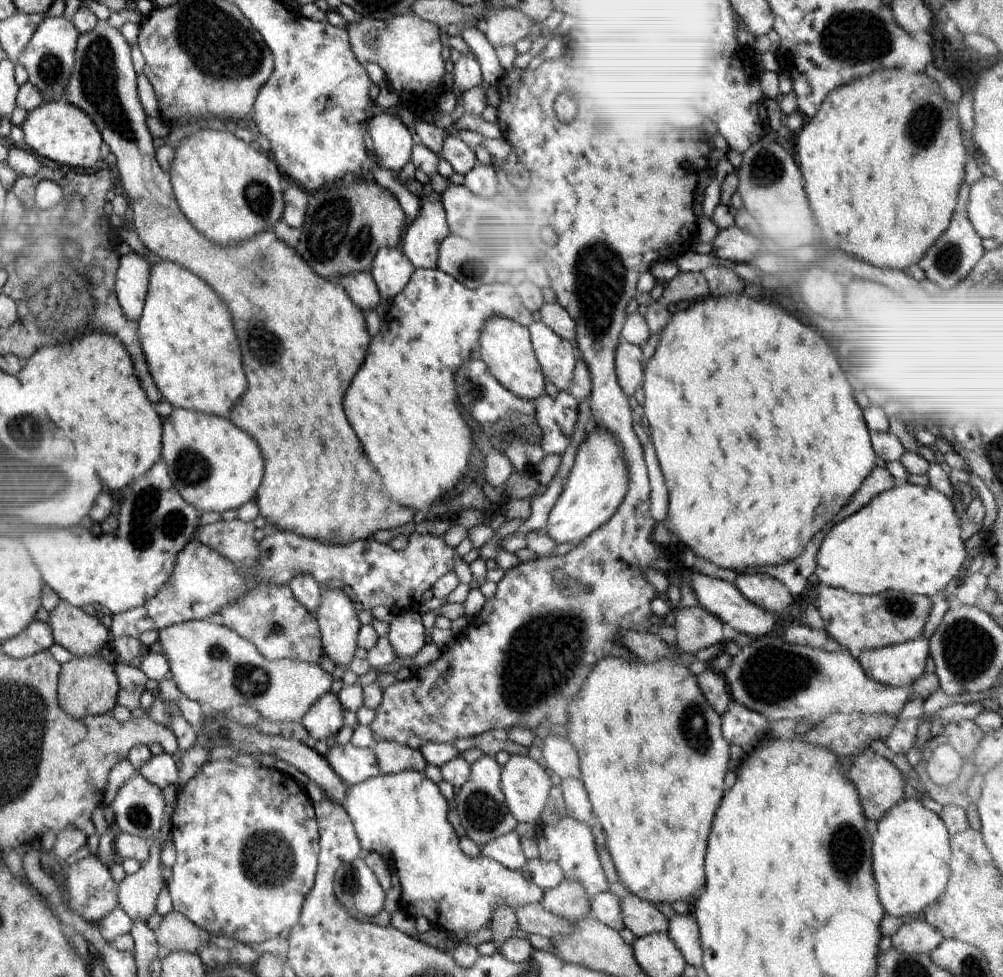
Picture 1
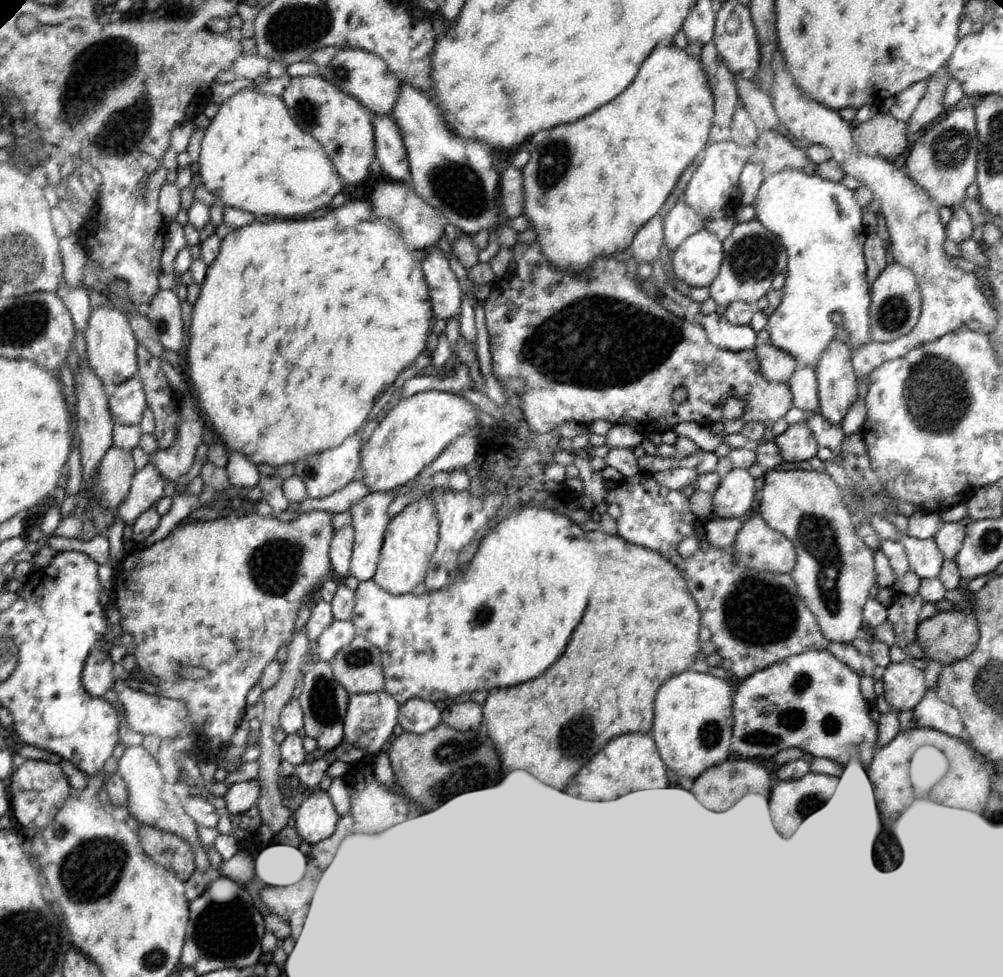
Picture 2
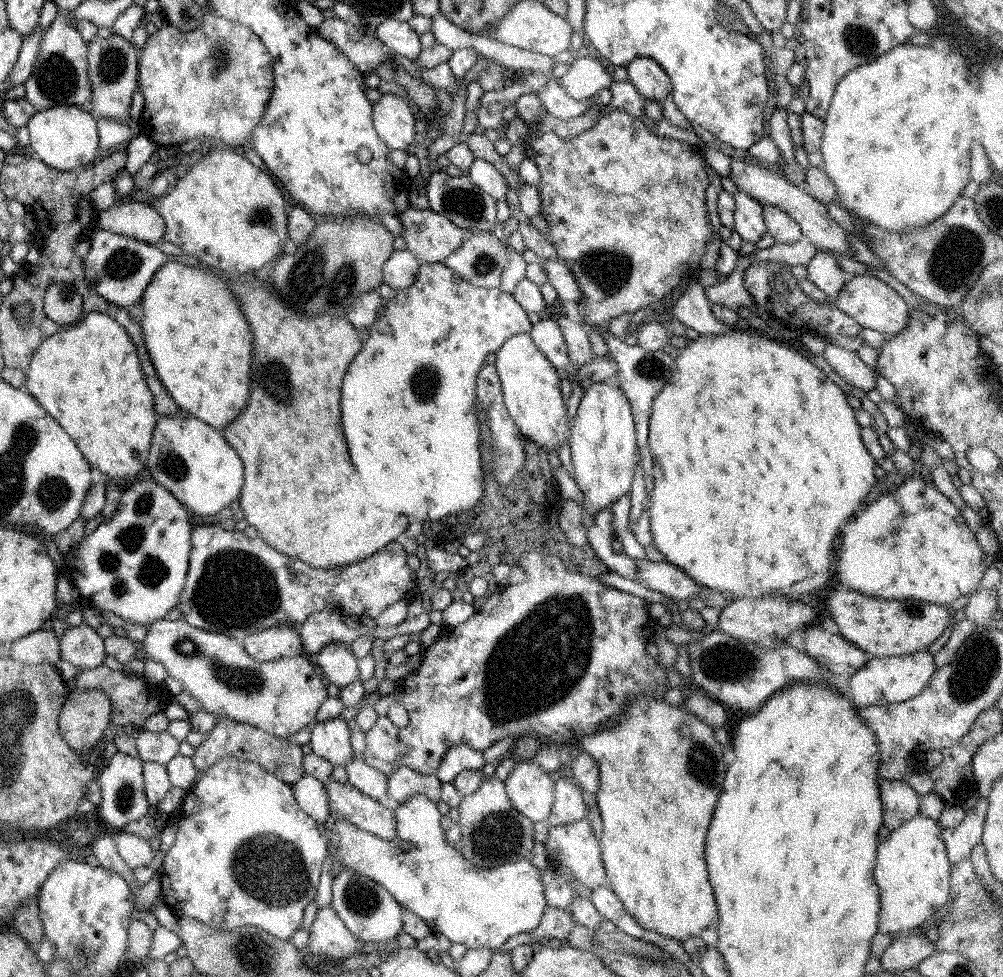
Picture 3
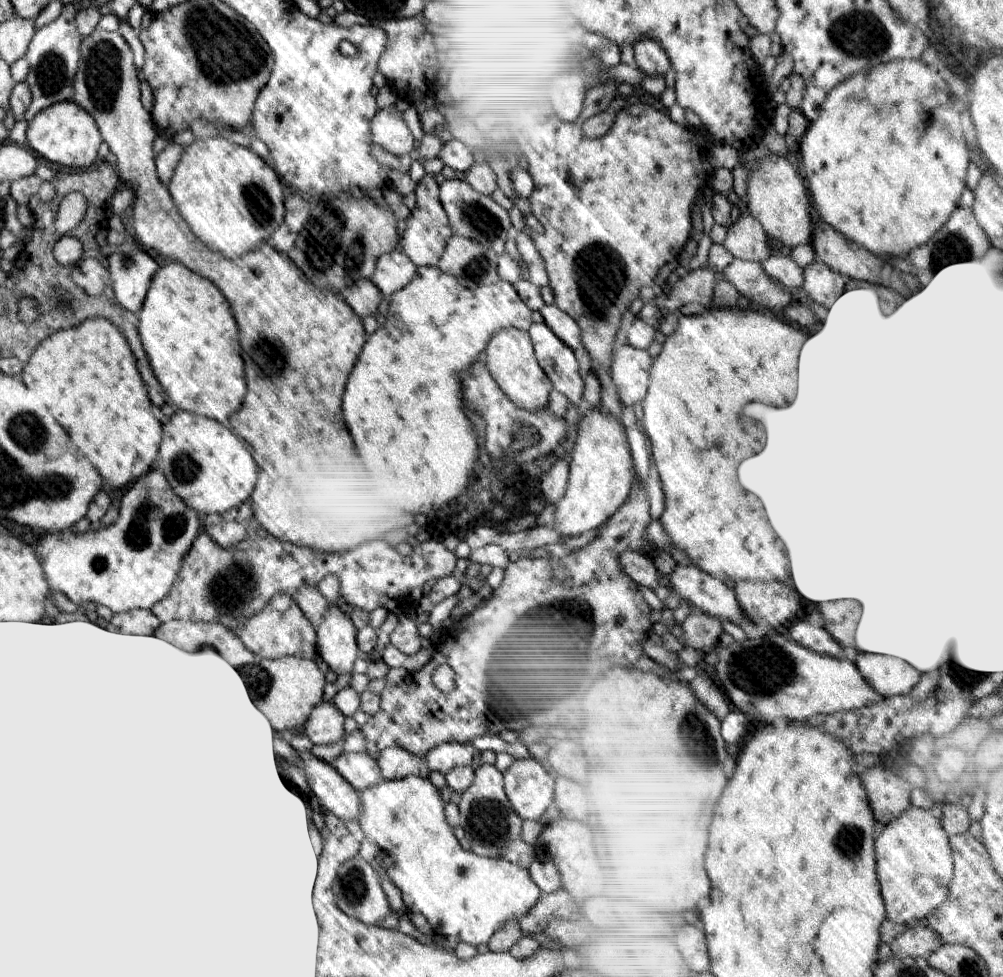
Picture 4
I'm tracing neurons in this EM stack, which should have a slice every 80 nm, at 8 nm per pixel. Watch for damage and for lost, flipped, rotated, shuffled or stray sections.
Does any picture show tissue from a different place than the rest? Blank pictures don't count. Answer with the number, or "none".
none

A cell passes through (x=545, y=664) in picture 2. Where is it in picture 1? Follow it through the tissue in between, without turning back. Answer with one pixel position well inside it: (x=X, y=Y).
(x=403, y=404)

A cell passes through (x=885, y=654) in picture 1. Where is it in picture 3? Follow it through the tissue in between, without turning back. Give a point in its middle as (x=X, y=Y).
(x=885, y=681)

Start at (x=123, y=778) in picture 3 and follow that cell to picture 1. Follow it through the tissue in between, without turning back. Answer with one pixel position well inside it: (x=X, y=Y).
(x=140, y=810)

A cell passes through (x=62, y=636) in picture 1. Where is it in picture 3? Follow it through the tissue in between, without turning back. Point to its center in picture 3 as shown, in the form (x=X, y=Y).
(x=82, y=646)

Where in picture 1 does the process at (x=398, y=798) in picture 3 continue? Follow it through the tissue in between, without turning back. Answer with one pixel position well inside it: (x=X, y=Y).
(x=393, y=758)

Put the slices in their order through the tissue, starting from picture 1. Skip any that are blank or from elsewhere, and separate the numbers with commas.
1, 4, 2, 3

